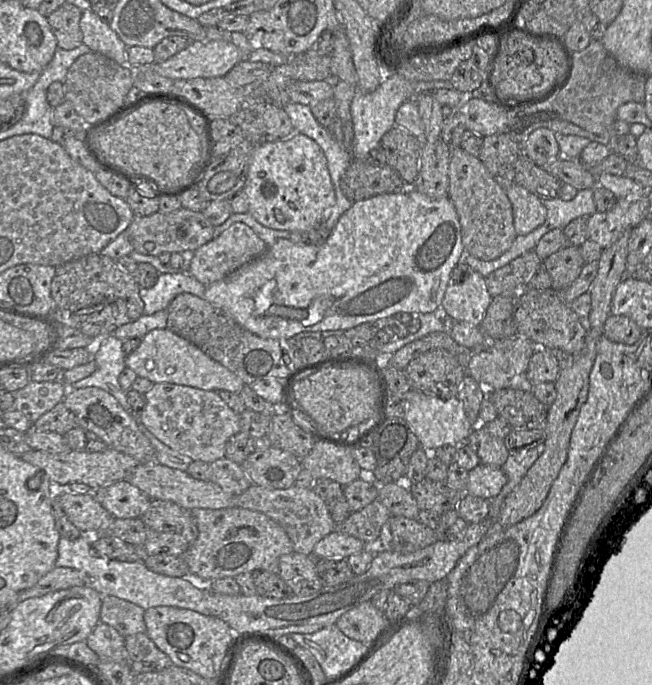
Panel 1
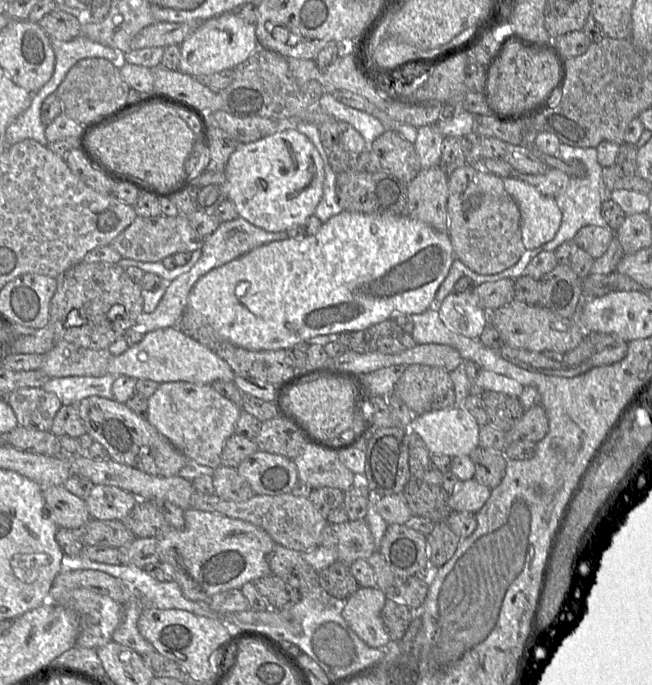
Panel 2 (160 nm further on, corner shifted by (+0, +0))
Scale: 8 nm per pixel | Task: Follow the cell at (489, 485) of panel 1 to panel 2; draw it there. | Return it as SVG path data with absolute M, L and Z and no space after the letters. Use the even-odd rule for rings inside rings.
M474 478L462 481L449 497L452 511L476 514L490 497L492 489L480 484Z

